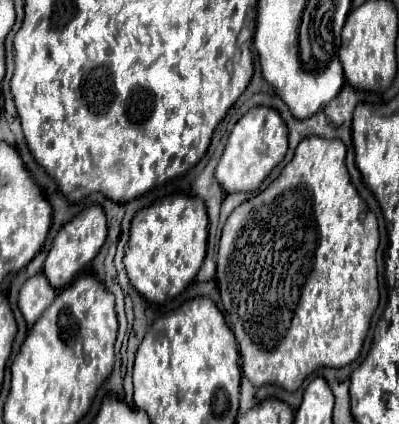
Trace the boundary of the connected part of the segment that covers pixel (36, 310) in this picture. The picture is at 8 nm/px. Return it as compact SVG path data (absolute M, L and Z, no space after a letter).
M35 274L23 284L19 292L19 310L29 328L37 322L37 318L45 312L45 308L55 300L55 296L57 296L57 290L49 286L49 282L45 280L45 274Z

